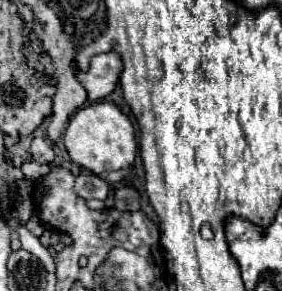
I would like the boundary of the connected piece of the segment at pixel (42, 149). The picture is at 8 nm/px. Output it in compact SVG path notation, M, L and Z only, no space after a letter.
M34 138L34 140L32 140L30 154L32 154L32 160L36 160L36 162L40 162L40 164L50 164L50 162L54 162L54 150L52 150L52 146L46 144L44 138Z

